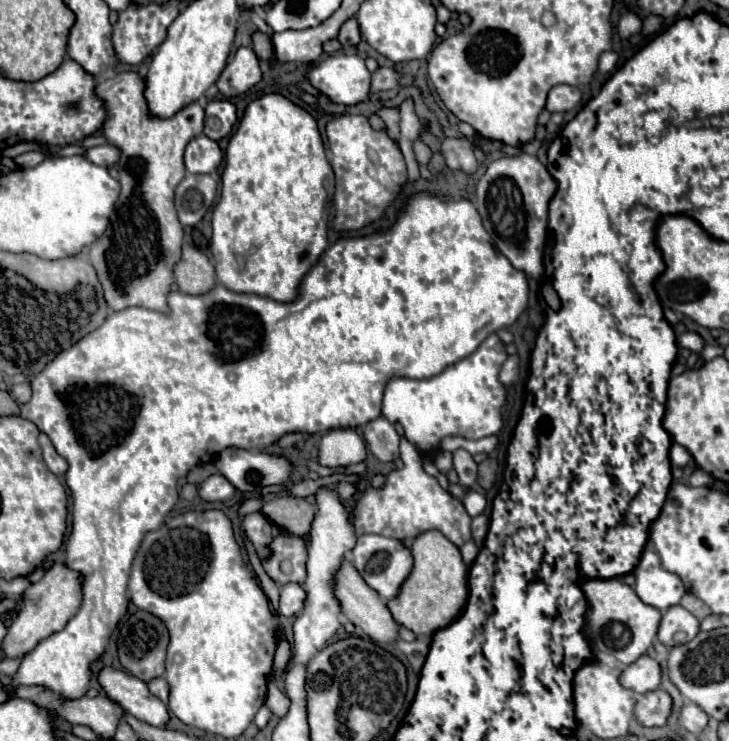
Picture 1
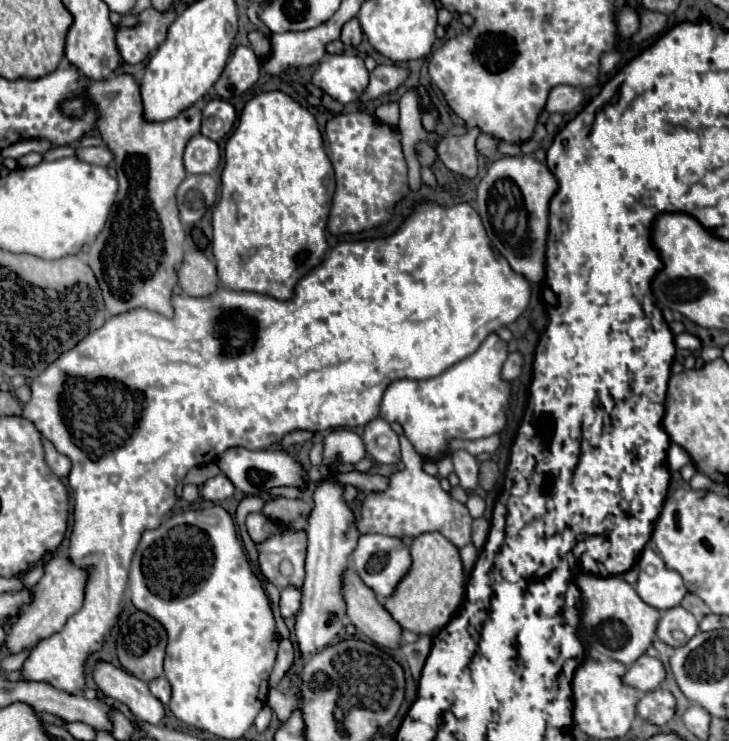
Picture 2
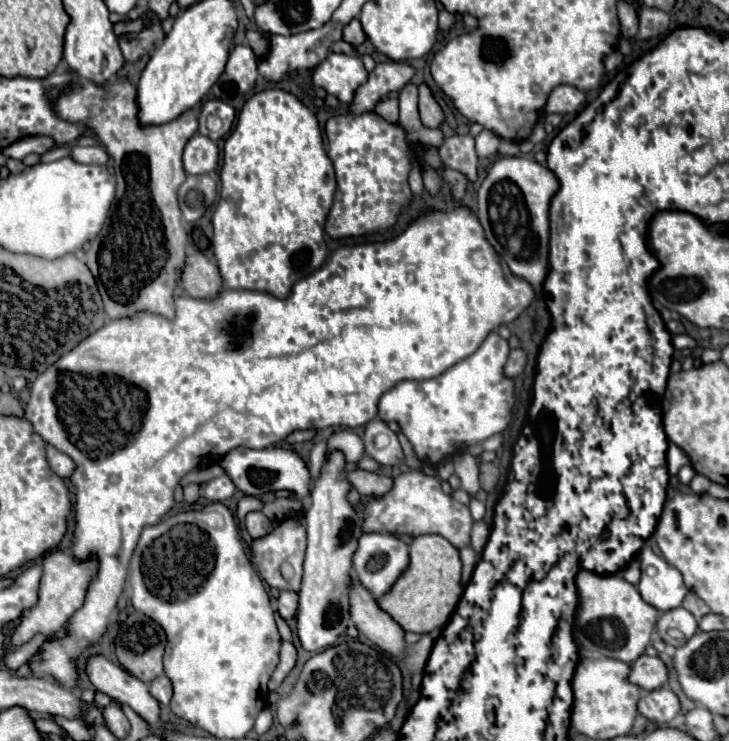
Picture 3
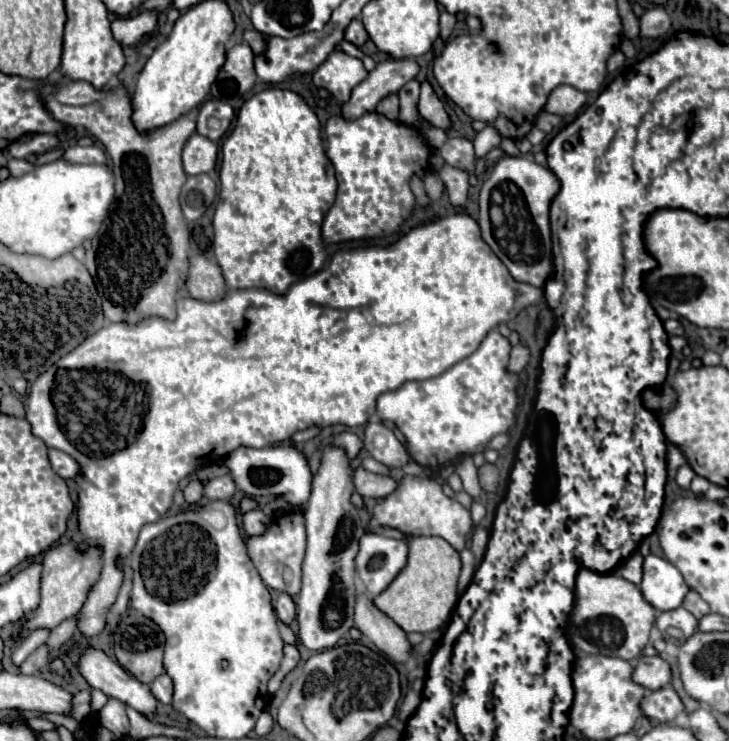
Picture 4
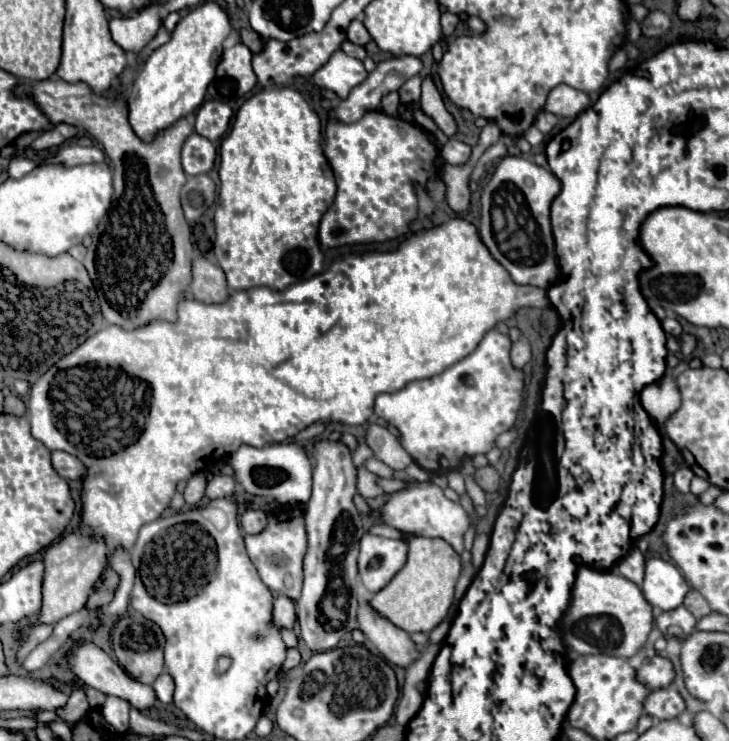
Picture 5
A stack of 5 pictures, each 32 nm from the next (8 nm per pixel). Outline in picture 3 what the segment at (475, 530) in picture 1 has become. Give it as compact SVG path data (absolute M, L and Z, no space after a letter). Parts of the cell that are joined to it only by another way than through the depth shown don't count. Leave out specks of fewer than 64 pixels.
M480 520L480 522L476 522L476 524L472 526L472 548L476 550L478 556L480 556L482 550L484 550L484 544L486 544L486 540L488 540L488 534L490 534L490 526L488 526L484 520Z

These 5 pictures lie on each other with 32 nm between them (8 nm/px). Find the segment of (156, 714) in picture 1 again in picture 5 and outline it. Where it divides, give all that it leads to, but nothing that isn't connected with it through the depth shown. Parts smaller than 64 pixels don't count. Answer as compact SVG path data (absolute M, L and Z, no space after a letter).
M92 642L76 644L76 652L74 652L74 656L68 658L68 662L70 662L70 668L74 670L74 674L78 678L82 678L88 686L92 686L92 688L96 688L108 696L112 694L112 696L118 696L122 700L128 700L130 706L136 710L150 710L156 702L156 694L154 694L152 686L146 686L146 684L134 680L132 676L128 676L116 662L110 660L110 656L104 650L100 650Z

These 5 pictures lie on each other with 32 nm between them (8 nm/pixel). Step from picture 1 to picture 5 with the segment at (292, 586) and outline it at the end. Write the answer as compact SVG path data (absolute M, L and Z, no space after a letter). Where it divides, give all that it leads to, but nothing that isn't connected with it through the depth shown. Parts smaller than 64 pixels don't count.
M278 596L274 600L274 624L278 628L288 628L292 630L296 622L296 610L294 610L294 602L288 596Z

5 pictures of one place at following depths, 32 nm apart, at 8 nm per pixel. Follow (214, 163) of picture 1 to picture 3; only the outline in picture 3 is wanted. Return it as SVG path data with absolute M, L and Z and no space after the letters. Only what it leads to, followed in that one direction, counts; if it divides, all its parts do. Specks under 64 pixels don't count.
M194 134L184 148L184 170L188 174L208 174L218 166L218 146L202 134Z

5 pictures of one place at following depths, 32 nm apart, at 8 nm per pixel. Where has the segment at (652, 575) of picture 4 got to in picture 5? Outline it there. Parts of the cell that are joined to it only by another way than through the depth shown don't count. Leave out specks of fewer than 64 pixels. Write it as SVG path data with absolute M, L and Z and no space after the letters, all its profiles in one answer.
M648 556L646 558L646 570L644 570L644 582L642 582L642 592L644 598L658 610L674 610L682 606L686 592L690 586L684 582L684 576L680 570L658 558L658 556Z

